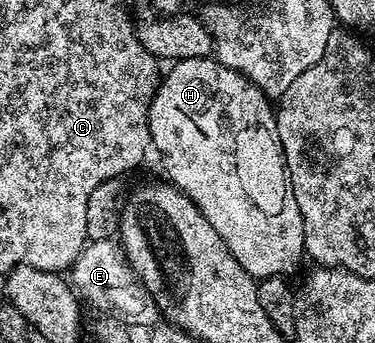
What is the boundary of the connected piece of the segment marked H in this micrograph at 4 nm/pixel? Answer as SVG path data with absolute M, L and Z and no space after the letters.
M214 57L176 61L170 68L172 70L168 74L166 71L165 77L160 81L159 89L155 91L155 98L151 101L151 111L149 112L151 141L154 149L156 151L159 149L159 154L163 157L164 164L167 165L168 176L166 175L166 177L169 179L170 185L177 187L182 194L193 200L193 204L197 204L197 208L205 216L205 220L209 220L209 224L213 224L213 228L217 228L217 236L221 236L221 240L225 240L225 244L229 248L229 252L233 252L237 264L241 264L241 268L245 268L245 272L249 272L252 278L262 280L286 275L286 270L299 257L302 259L305 254L303 221L301 220L301 208L297 208L297 200L293 196L291 178L287 174L287 161L281 148L272 103L267 95L259 91L245 76L241 76L233 68L225 68L225 64L216 62Z

